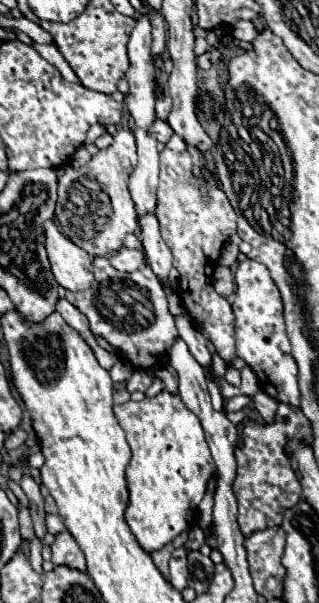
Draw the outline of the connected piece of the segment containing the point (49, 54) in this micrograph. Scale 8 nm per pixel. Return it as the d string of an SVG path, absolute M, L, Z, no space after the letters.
M32 43L32 47L34 47L34 49L36 49L48 63L52 63L52 65L62 73L62 77L64 77L66 81L80 83L78 77L74 75L74 71L70 69L70 65L64 61L64 57L62 57L62 53L58 51L56 45L40 45L40 43Z

